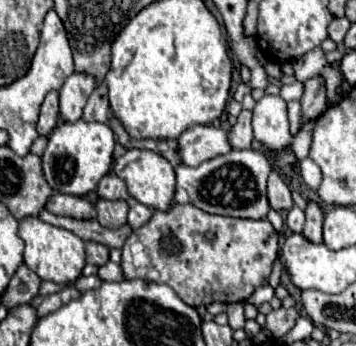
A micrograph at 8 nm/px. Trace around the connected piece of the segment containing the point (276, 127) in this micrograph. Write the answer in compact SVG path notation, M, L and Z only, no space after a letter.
M266 94L253 109L252 128L253 137L270 150L290 144L287 103L278 95Z

